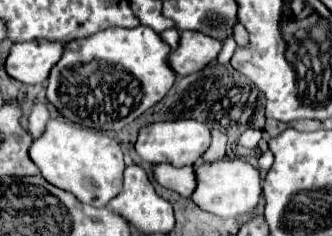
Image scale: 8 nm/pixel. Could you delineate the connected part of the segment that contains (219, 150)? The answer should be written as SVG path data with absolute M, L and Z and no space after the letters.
M213 129L213 141L209 145L209 149L203 153L203 161L219 161L225 157L225 151L227 151L227 135Z

